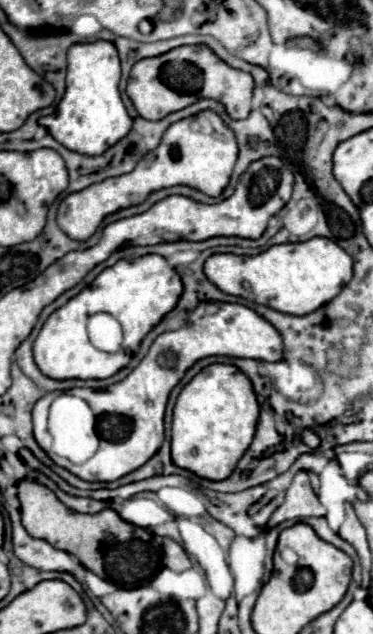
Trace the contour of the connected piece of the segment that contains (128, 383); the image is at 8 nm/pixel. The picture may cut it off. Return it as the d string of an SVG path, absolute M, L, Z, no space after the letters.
M200 302L188 316L188 320L172 332L160 334L148 354L142 358L142 362L128 374L122 382L112 384L105 389L73 388L66 391L54 391L42 396L34 410L34 436L40 446L50 446L52 438L48 432L48 410L52 400L56 400L60 394L70 394L80 400L80 404L86 404L94 410L100 430L100 448L98 452L84 464L72 464L66 462L66 458L56 456L50 452L50 458L76 474L82 480L88 482L112 482L118 480L140 466L144 466L162 446L164 442L164 410L168 402L170 390L176 386L174 370L178 376L178 382L186 374L188 368L194 366L194 362L206 358L206 356L230 356L230 358L248 358L263 360L266 362L278 362L282 360L282 338L276 332L276 328L266 322L262 316L258 316L254 310L240 306L240 304L226 304L226 302Z

